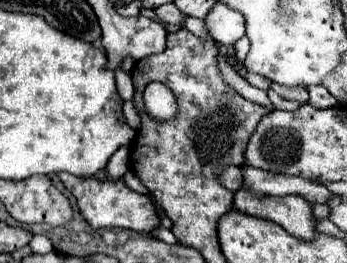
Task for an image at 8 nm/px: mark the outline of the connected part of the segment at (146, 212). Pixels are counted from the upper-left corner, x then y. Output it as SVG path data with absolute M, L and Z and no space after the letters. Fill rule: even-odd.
M67 172L59 174L65 188L77 198L77 206L81 214L93 228L129 228L141 234L151 234L155 226L159 226L159 218L155 214L155 206L149 196L133 192L127 188L125 180L111 180L111 178L81 178Z

